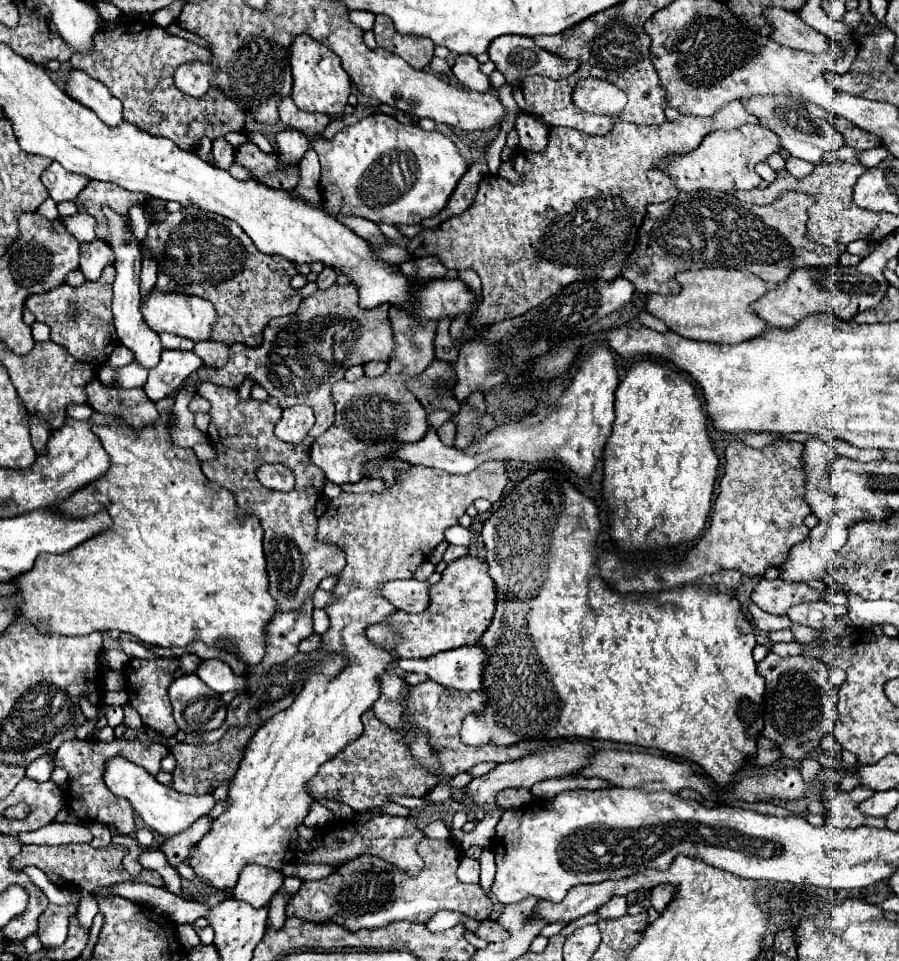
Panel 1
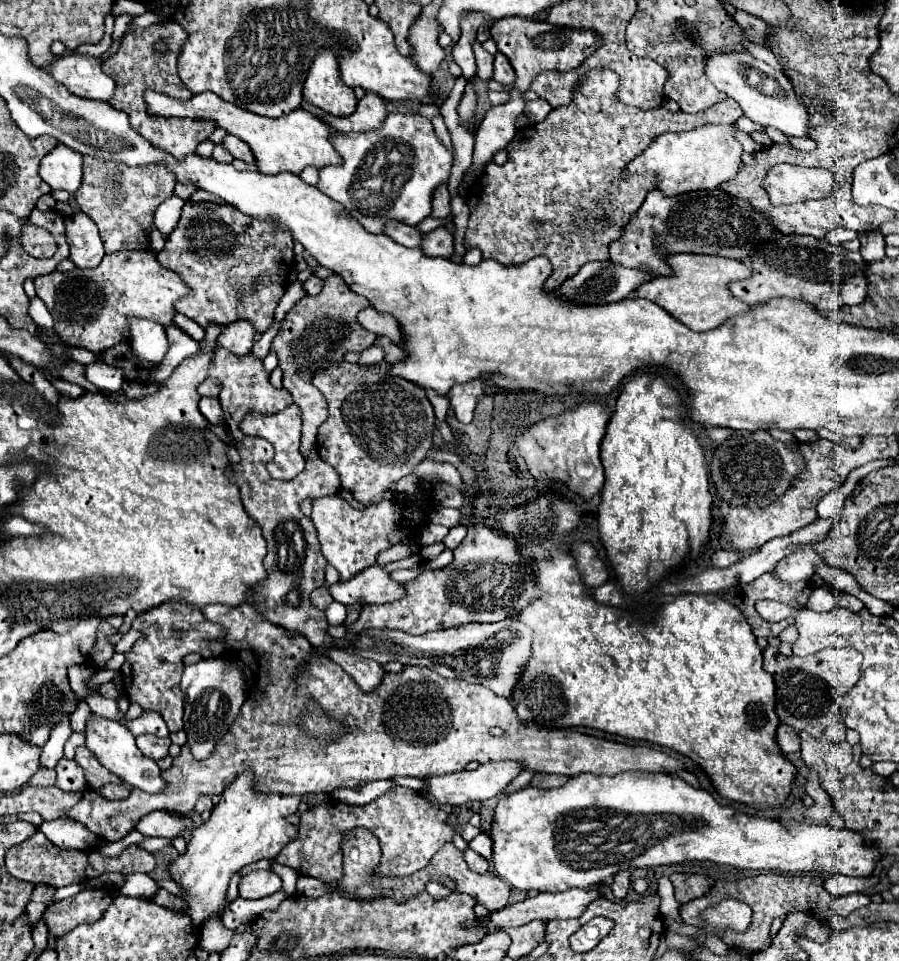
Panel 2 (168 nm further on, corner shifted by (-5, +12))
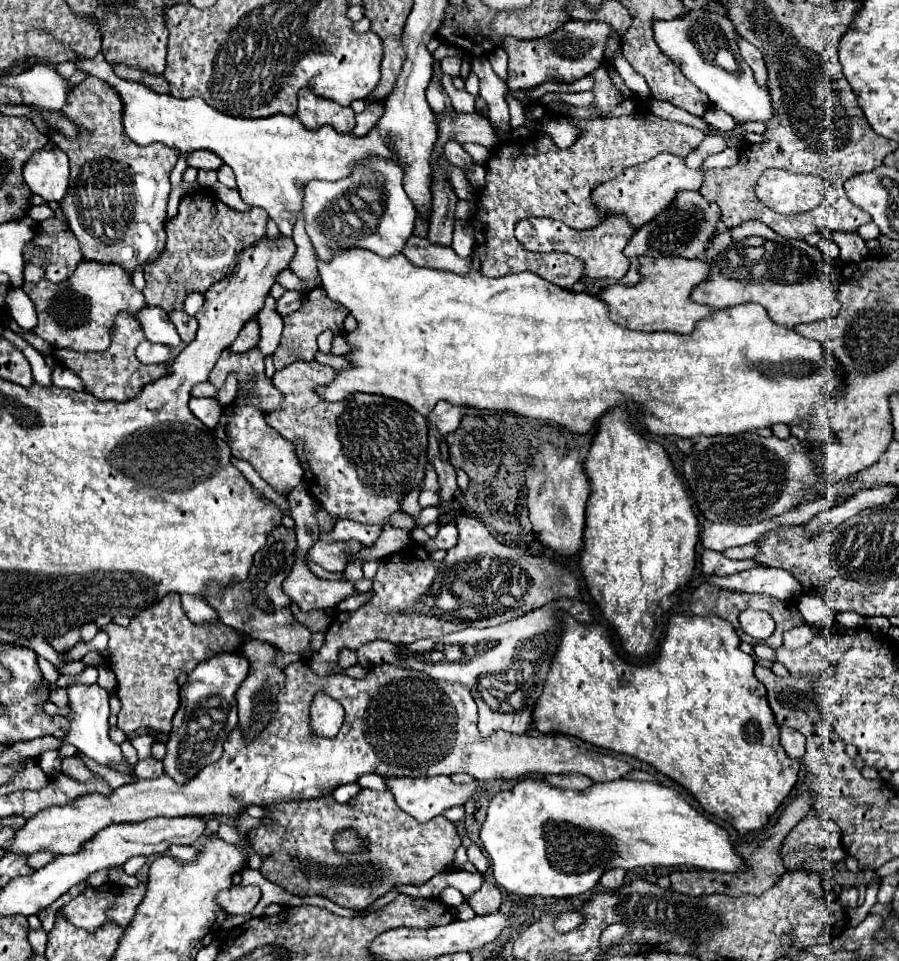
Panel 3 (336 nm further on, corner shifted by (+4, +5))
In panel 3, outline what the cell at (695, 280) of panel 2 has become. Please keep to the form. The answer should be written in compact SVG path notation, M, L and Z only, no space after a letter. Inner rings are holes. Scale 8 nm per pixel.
M643 255L639 263L641 279L637 285L621 285L615 283L605 291L599 291L597 297L605 301L609 307L611 319L625 327L637 331L671 331L671 333L689 333L693 331L695 323L711 313L707 305L699 305L691 301L691 291L697 287L705 277L709 267L699 259L683 259L683 257L661 257L653 259Z

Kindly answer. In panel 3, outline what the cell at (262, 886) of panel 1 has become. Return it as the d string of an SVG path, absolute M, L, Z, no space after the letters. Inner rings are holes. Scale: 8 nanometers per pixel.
M233 885L231 889L225 889L221 891L221 895L217 895L217 905L225 909L229 915L247 915L253 911L259 897L261 897L259 887Z

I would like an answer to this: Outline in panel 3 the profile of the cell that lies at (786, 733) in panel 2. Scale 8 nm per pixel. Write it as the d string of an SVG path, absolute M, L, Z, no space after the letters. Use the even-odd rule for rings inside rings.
M781 727L781 745L793 759L801 759L805 755L805 737L791 727Z

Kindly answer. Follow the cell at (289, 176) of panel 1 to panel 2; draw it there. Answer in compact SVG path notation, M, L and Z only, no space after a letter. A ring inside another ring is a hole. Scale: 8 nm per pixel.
M228 134L222 144L224 144L224 148L226 148L234 158L244 160L248 166L254 166L254 164L256 164L254 154L250 152L250 146L248 146L244 140L238 140L236 136L230 136L230 134Z

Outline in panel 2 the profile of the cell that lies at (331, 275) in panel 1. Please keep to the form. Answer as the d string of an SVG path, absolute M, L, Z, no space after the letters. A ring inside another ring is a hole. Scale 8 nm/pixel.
M312 274L312 276L310 276L306 282L304 282L304 290L306 290L306 294L314 296L314 294L318 294L318 292L322 290L322 284L324 284L324 280L322 280L320 276Z

